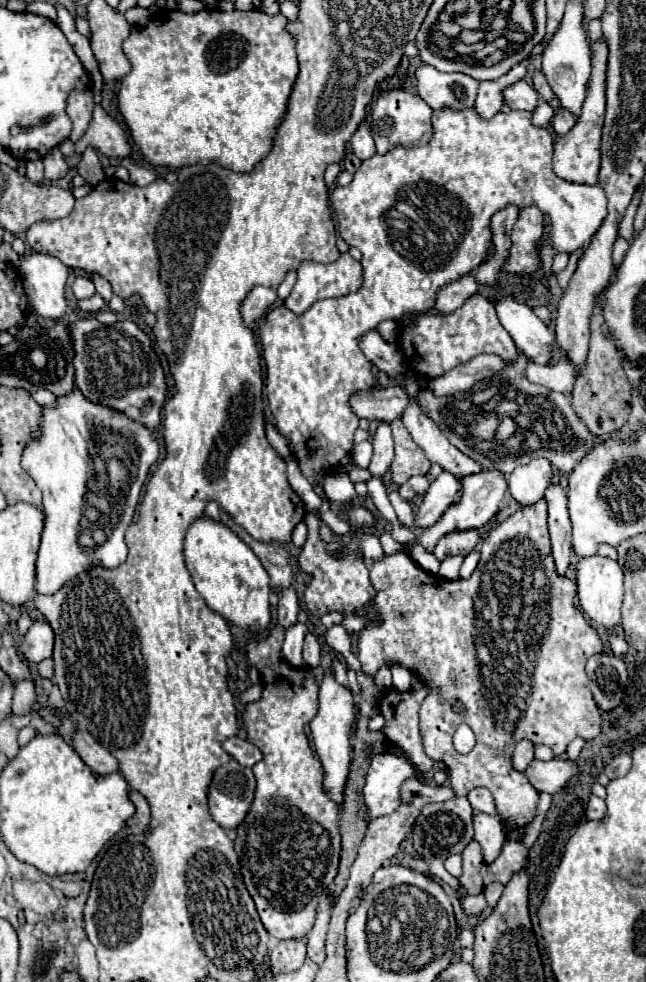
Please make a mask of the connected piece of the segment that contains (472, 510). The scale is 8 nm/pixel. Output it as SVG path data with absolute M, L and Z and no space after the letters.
M493 469L493 471L481 471L481 473L477 473L477 475L471 475L471 477L463 477L463 479L461 479L461 499L459 499L457 503L453 503L453 505L441 515L441 519L439 519L433 527L429 527L429 529L425 529L421 535L417 535L417 537L415 537L415 543L423 545L429 553L433 553L437 541L439 541L441 537L453 533L453 531L481 529L481 527L497 513L497 509L499 509L499 505L501 505L501 501L503 501L503 497L505 497L505 493L507 493L507 479L505 479L505 475L503 475L501 471L497 471L497 469Z

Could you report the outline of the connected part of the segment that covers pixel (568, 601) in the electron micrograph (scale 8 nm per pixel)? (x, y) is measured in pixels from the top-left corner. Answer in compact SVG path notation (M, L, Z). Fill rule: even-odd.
M541 499L535 505L523 507L495 527L485 537L481 561L467 581L447 581L431 575L417 567L405 553L375 561L369 569L369 579L377 591L373 605L379 623L367 625L357 633L355 645L363 673L373 677L383 665L397 665L417 673L429 687L429 695L419 709L425 753L433 761L447 765L449 783L457 797L465 797L475 787L487 787L495 797L497 817L505 837L521 841L537 813L539 793L533 791L527 777L511 765L515 743L529 739L531 743L551 747L555 755L563 755L575 737L591 741L601 729L601 711L593 701L585 663L591 655L603 653L603 641L575 607L575 581L555 571L547 531L547 503ZM455 701L465 705L465 713L453 709ZM461 723L467 723L477 739L467 755L457 753L453 747L453 733Z

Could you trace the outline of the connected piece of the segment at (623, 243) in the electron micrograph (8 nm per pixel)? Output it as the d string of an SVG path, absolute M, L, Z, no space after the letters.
M617 236L613 245L612 260L614 269L616 269L622 262L628 248L629 242L621 237Z

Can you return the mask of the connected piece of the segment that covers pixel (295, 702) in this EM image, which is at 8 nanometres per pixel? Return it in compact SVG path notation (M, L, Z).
M275 625L265 639L251 641L247 645L247 659L259 669L265 689L263 697L255 703L249 703L243 713L243 723L247 727L247 739L263 751L263 761L253 767L257 779L255 801L251 813L247 813L243 825L237 829L235 851L239 853L243 881L257 905L257 913L269 935L275 939L305 939L315 921L315 901L323 897L323 889L333 883L339 865L341 853L341 835L337 827L337 805L323 793L323 767L315 759L315 751L309 745L307 735L303 733L305 723L309 723L317 709L317 685L309 669L295 669L287 665L281 657L285 631Z

